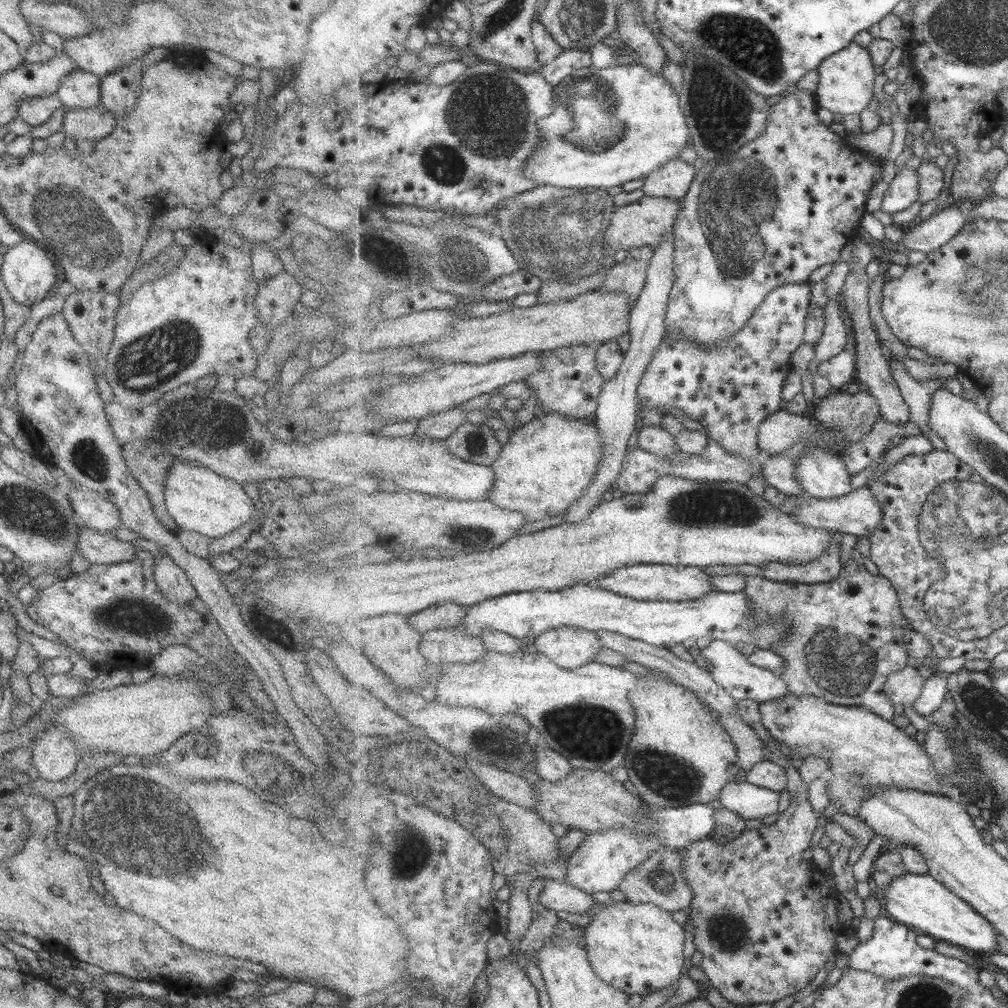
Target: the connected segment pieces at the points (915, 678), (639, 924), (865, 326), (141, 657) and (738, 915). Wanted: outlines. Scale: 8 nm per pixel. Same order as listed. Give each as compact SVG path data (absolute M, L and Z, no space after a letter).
M906 666L903 670L893 673L885 683L885 695L893 701L893 704L914 706L921 697L925 678L919 674L919 670L913 666Z
M627 900L616 902L611 906L601 906L594 911L591 922L587 925L585 932L588 952L588 960L596 974L616 990L624 991L627 994L640 994L647 996L659 992L663 988L670 988L676 985L679 978L685 971L685 940L687 932L671 917L668 910L663 910L653 903L636 904Z
M866 242L861 249L853 254L849 264L850 272L846 276L844 285L840 290L840 300L844 308L845 317L853 330L855 337L855 353L857 355L856 381L868 386L870 393L880 403L882 418L904 425L910 421L910 401L901 394L899 385L891 373L890 358L885 347L879 341L876 329L869 318L869 276L867 276L867 264L876 260L875 253L870 244Z
M135 549L133 560L113 564L90 564L80 574L73 573L67 579L57 579L44 590L37 590L37 599L25 607L26 613L37 620L67 646L81 654L100 671L113 668L147 666L153 656L172 644L187 642L193 633L205 633L203 616L184 603L169 603L163 592L157 588L153 578L153 552Z
M794 767L788 770L788 791L792 796L793 803L787 807L783 813L779 814L777 820L769 825L760 827L757 829L743 831L741 836L731 842L723 843L719 841L713 841L712 838L701 839L697 842L689 843L685 849L683 849L683 876L685 880L689 882L689 886L693 888L695 896L693 897L690 908L690 920L694 926L694 940L696 951L699 951L704 956L702 960L702 966L704 973L707 976L707 983L711 983L723 997L728 1001L735 1000L739 1004L743 1004L743 1007L753 1007L755 1004L765 1004L765 1002L777 1002L785 996L791 996L797 994L803 988L809 987L809 983L817 978L817 974L828 967L829 958L836 955L837 949L837 936L841 934L851 933L850 927L845 927L841 922L837 925L837 916L839 916L839 908L837 908L837 897L841 896L836 891L833 885L829 885L829 900L825 900L827 894L823 894L823 886L821 882L825 882L826 878L823 876L823 872L819 868L815 868L815 884L813 884L813 868L811 868L811 862L805 860L805 850L811 846L811 840L813 840L813 832L817 830L819 826L819 814L813 810L813 804L809 802L809 785L801 779L800 769Z

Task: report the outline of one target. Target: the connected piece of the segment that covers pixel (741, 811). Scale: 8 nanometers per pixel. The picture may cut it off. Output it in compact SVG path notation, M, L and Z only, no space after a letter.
M736 779L725 786L719 802L744 819L762 819L771 814L777 815L781 808L781 794L765 787L755 786L747 780Z

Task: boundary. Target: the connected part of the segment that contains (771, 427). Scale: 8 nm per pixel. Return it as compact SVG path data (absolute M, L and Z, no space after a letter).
M785 408L775 414L769 416L767 420L761 422L759 429L758 445L762 452L769 455L786 454L794 446L795 442L799 442L801 438L804 438L806 444L811 442L817 442L821 446L833 446L839 444L839 435L829 430L829 427L825 427L819 423L819 420L812 417L810 413L806 414L790 414Z

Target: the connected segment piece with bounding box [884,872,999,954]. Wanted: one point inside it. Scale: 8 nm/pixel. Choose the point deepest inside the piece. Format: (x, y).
(928, 906)

